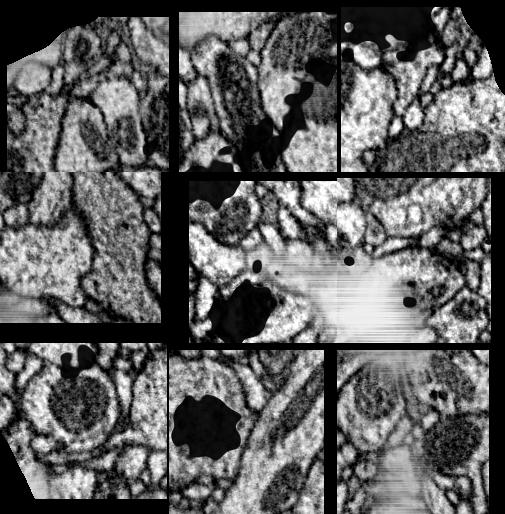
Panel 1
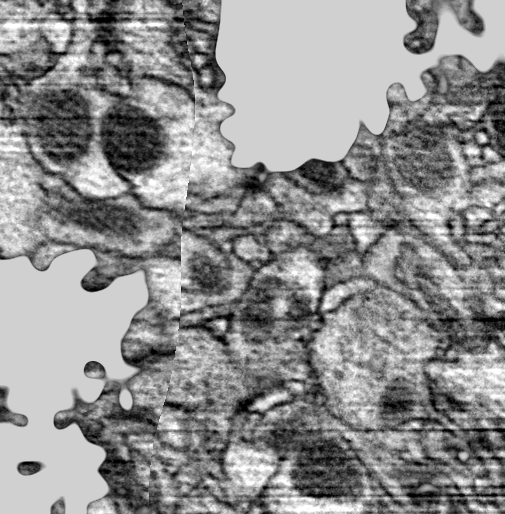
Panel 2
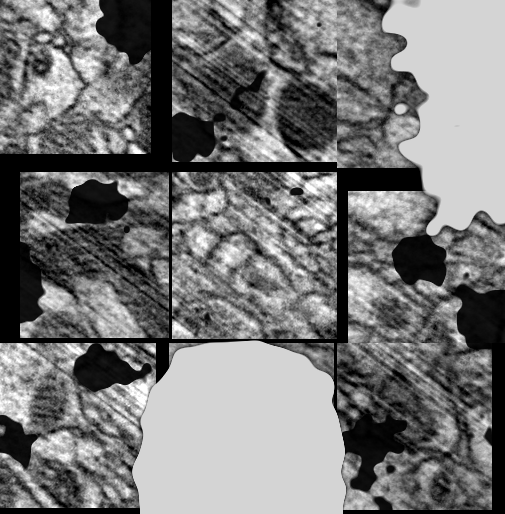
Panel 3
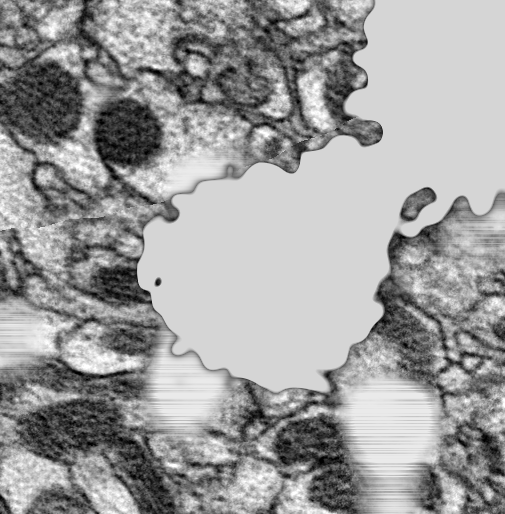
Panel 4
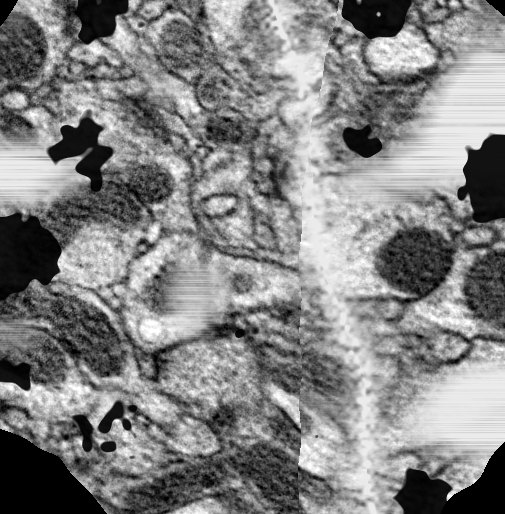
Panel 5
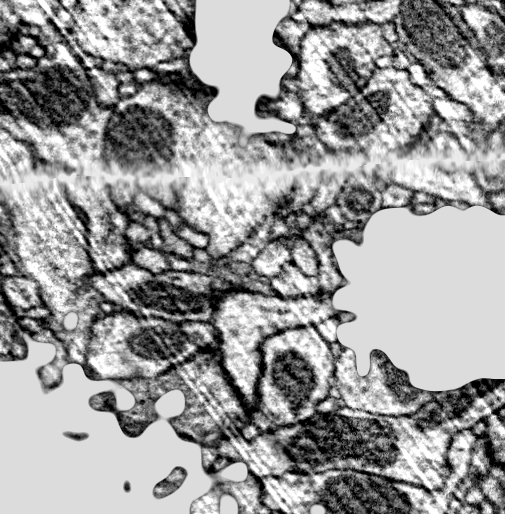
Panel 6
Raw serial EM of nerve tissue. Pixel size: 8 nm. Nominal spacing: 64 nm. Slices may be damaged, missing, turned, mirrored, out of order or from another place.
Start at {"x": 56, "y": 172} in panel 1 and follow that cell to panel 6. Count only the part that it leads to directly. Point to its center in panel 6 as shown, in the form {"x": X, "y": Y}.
{"x": 413, "y": 450}

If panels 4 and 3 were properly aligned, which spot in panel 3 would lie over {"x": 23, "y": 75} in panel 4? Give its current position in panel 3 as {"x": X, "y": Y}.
{"x": 209, "y": 61}

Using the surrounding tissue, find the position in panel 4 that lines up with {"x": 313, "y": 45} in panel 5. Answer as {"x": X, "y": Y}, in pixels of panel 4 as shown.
{"x": 324, "y": 64}

